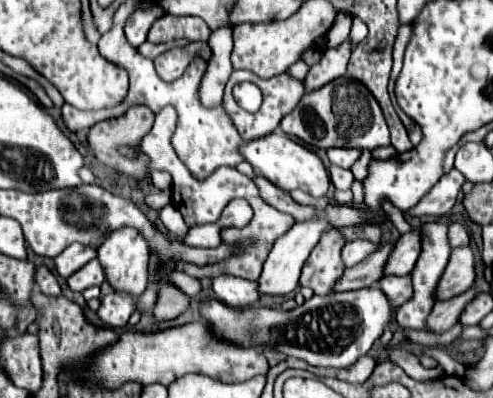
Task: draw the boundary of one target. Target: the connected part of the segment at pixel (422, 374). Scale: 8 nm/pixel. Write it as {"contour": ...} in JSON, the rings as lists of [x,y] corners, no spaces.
{"contour":[[[391,350],[389,358],[395,364],[399,364],[415,380],[435,380],[435,378],[445,376],[445,372],[443,372],[441,366],[439,368],[425,368],[425,366],[421,366],[419,356],[415,356],[411,352],[405,352],[405,350]]]}

